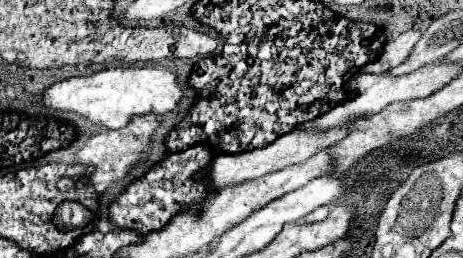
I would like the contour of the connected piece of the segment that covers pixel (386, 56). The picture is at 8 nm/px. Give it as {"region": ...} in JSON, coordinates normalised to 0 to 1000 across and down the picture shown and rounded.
{"region":[[[894,109],[877,120],[877,128],[868,128],[868,136],[860,136],[855,151],[838,151],[834,174],[829,174],[825,213],[812,236],[795,244],[786,260],[786,275],[790,283],[834,283],[847,260],[860,260],[890,205],[890,182],[903,159],[907,128],[911,128],[907,112]]]}

